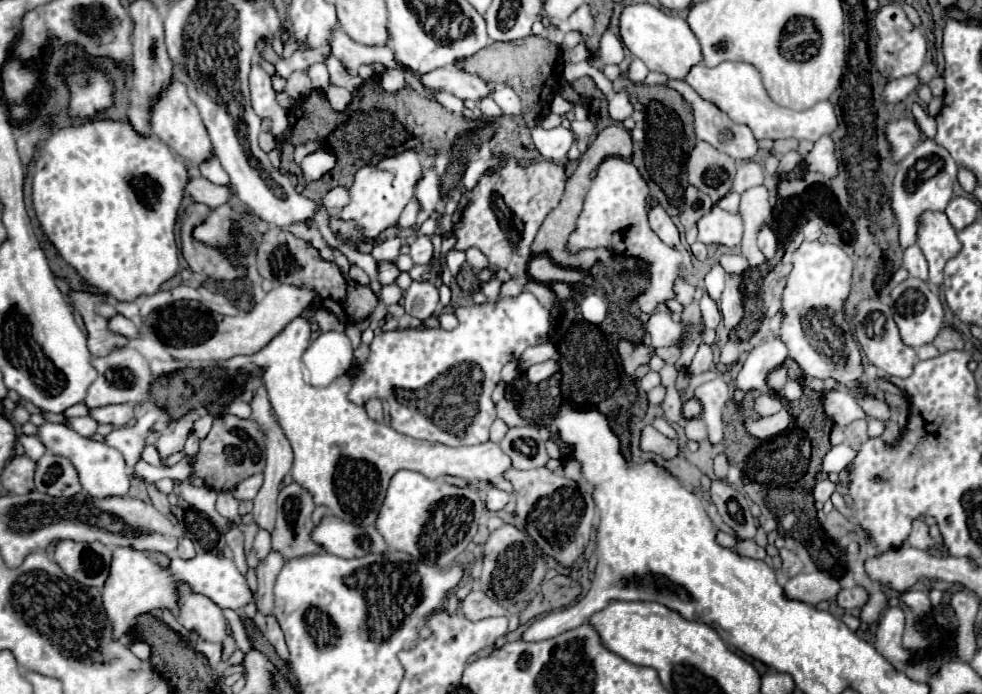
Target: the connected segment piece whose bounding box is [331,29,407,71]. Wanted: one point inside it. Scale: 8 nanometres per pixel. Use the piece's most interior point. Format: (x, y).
(352, 55)

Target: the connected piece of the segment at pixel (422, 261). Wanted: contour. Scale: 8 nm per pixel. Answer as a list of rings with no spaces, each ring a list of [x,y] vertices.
[[[417,237],[411,247],[409,247],[409,255],[413,259],[415,265],[427,265],[433,257],[433,245],[431,245],[431,239],[429,237]]]

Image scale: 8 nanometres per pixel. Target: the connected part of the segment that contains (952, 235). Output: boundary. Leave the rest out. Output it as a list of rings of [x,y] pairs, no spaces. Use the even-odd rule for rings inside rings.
[[[927,211],[921,215],[921,229],[919,229],[919,239],[917,245],[927,257],[929,263],[929,281],[935,285],[943,283],[943,269],[945,263],[959,253],[959,243],[957,231],[951,227],[949,219],[945,213],[933,213]]]

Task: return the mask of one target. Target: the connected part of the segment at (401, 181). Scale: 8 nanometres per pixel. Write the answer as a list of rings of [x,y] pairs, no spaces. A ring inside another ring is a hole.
[[[405,151],[395,157],[383,159],[379,165],[365,165],[355,173],[349,189],[349,205],[343,207],[341,219],[355,221],[363,239],[375,239],[381,231],[395,227],[401,211],[413,197],[417,179],[421,177],[421,157],[415,151]]]

